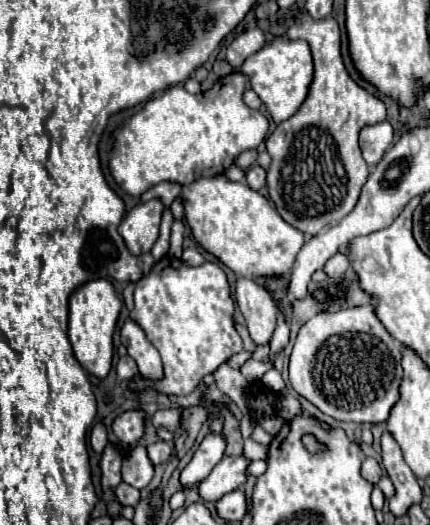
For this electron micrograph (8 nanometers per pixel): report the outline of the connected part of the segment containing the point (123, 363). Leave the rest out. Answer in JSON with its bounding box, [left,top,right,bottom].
[116,356,138,380]

